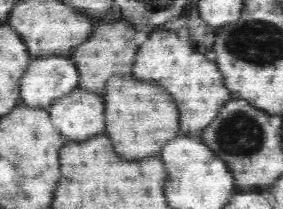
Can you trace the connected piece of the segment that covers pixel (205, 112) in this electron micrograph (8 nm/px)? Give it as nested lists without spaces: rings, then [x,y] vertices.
[[[157,31],[148,37],[139,47],[133,65],[133,77],[157,81],[173,95],[181,113],[181,133],[185,135],[199,137],[203,129],[215,119],[215,113],[219,113],[219,109],[231,99],[219,67],[213,61],[207,61],[205,55],[197,53],[189,41],[181,41],[171,31]]]

